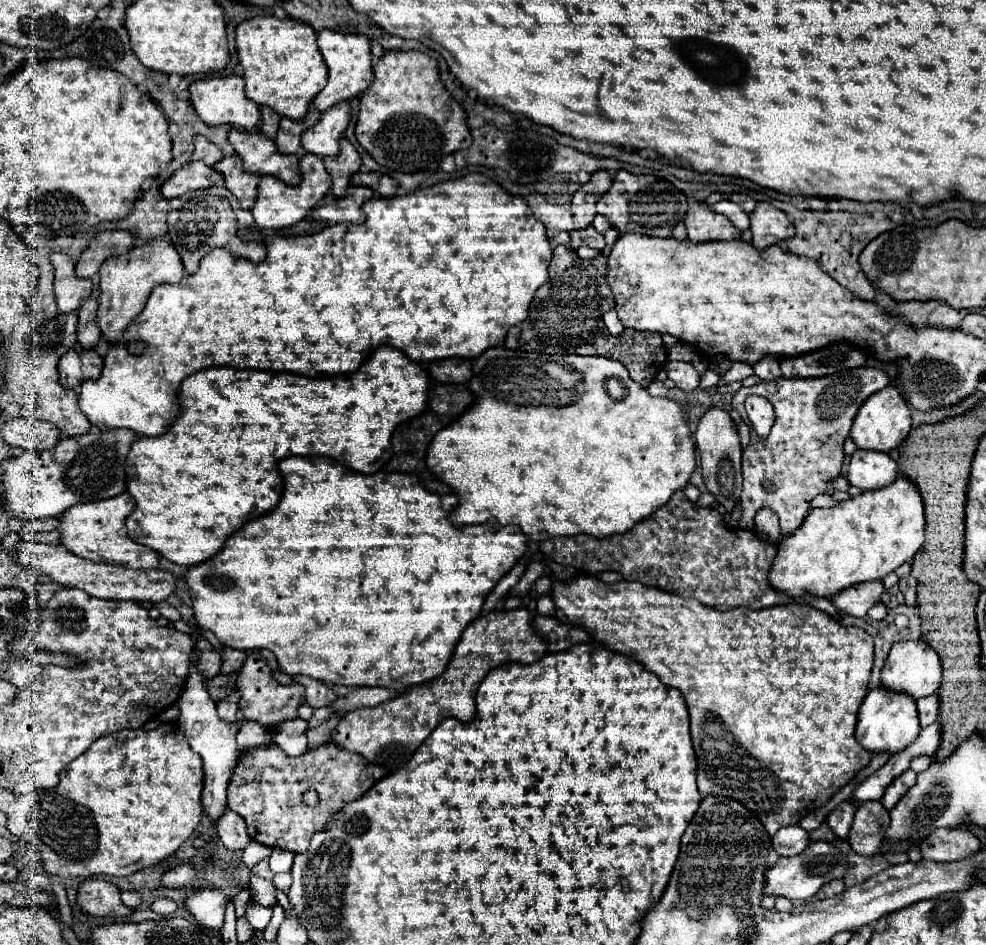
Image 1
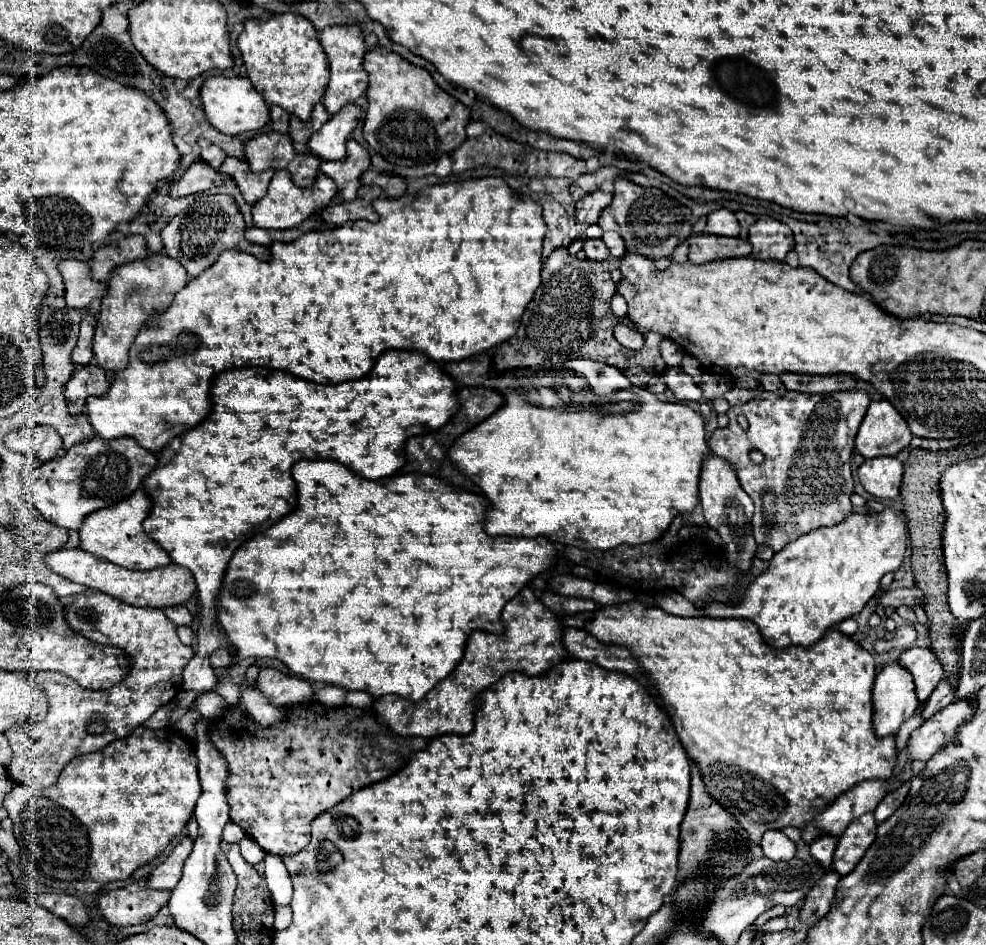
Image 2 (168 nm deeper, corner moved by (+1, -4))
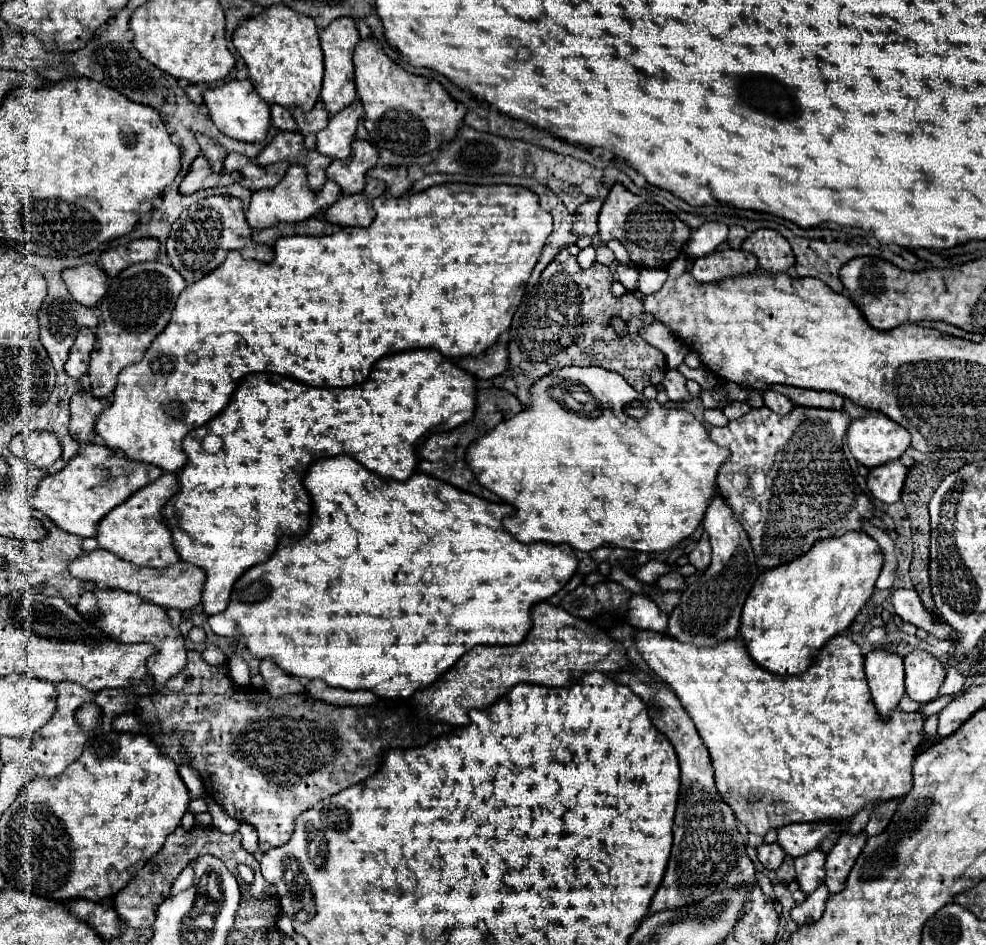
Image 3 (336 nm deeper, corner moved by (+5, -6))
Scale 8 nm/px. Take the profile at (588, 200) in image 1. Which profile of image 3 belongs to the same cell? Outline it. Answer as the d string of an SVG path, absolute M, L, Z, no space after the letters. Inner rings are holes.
M587 200L585 204L579 206L575 214L575 224L573 224L573 234L597 234L597 216L601 210L601 200Z

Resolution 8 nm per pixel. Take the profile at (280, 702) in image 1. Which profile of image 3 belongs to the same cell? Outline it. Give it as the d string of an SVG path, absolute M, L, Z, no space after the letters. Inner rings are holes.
M271 658L261 660L259 672L265 680L263 688L275 698L285 696L285 694L303 694L305 692L305 686L299 682L299 678L285 674Z

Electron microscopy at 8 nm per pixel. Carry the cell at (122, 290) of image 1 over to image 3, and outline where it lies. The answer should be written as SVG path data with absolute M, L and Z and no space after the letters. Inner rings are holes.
M161 262L133 264L127 270L123 270L117 278L111 278L111 286L99 304L101 314L99 314L99 326L95 330L97 342L95 342L95 350L91 352L91 364L89 364L91 394L95 398L109 398L117 386L119 372L125 366L137 364L143 358L143 352L149 348L149 344L155 340L155 336L161 334L163 328L169 324L171 312L175 308L175 300L179 298L179 294L183 292L185 286L187 284L185 284L183 276L179 276L179 272L175 272L175 268L161 264Z

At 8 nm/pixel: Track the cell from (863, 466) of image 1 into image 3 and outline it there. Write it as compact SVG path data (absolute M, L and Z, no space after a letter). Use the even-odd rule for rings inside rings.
M899 460L887 462L883 466L871 468L867 476L867 486L877 500L885 504L895 504L901 498L901 490L903 490L907 472L909 468L905 468Z

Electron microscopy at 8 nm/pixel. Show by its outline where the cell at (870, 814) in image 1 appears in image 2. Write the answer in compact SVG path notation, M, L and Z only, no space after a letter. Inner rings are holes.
M863 814L863 818L855 818L849 828L839 836L837 850L833 856L833 868L837 874L845 876L853 870L853 866L863 858L867 848L873 844L877 836L877 822L873 814Z

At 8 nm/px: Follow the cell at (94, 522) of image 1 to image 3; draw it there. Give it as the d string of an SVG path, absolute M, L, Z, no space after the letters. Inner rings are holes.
M163 474L159 480L147 484L145 488L137 490L129 500L125 500L121 506L113 508L101 522L97 532L99 548L111 550L117 556L123 556L123 560L129 560L137 566L171 566L179 562L179 554L173 548L171 530L165 524L163 506L169 498L173 498L179 492L179 480L175 474Z

